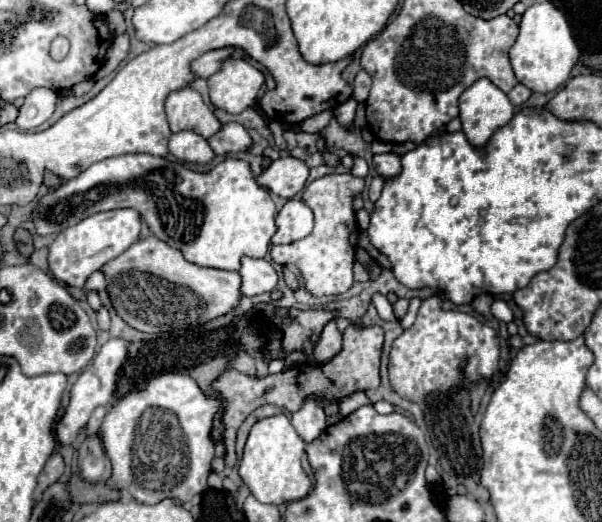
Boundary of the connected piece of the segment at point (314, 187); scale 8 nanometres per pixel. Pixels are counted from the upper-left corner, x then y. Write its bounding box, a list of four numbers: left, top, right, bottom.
[270,174,364,296]

